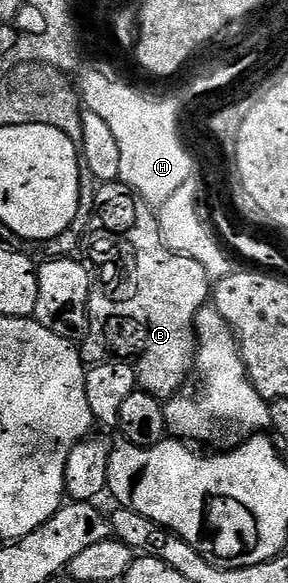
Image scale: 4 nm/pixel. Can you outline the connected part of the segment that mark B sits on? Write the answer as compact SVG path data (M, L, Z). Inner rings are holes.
M113 182L98 188L96 193L94 222L100 223L107 232L99 247L99 256L94 266L97 274L91 285L89 297L89 325L87 336L81 341L81 354L88 364L106 363L108 359L130 361L135 368L135 378L142 390L166 401L184 390L187 374L192 374L195 365L197 337L191 325L199 310L208 306L213 295L213 279L201 261L193 261L188 255L170 251L159 232L156 212L144 203L130 187Z

